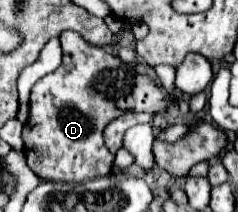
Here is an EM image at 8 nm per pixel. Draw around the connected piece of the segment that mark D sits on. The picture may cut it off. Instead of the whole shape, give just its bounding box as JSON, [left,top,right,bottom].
[23,31,169,181]

